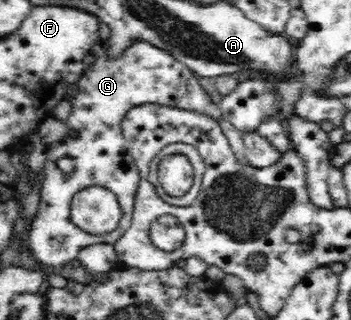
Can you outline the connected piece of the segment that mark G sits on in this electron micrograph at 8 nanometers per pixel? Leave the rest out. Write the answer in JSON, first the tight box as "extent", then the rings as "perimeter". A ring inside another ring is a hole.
{"extent":[28,41,223,274],"perimeter":[[[98,41],[92,47],[89,54],[96,56],[96,60],[79,79],[78,89],[70,100],[71,113],[65,121],[67,133],[61,141],[49,144],[46,149],[47,162],[39,193],[40,205],[28,233],[28,248],[35,259],[60,274],[76,265],[79,253],[84,248],[98,244],[113,245],[131,226],[141,175],[125,146],[121,130],[122,120],[129,109],[144,104],[160,104],[198,112],[216,121],[223,117],[219,104],[213,102],[211,96],[196,84],[199,76],[171,53],[140,42],[132,44],[121,58],[108,60],[106,47],[106,41]],[[92,186],[114,192],[121,208],[118,228],[106,235],[82,232],[70,218],[70,202],[75,193]]]}

